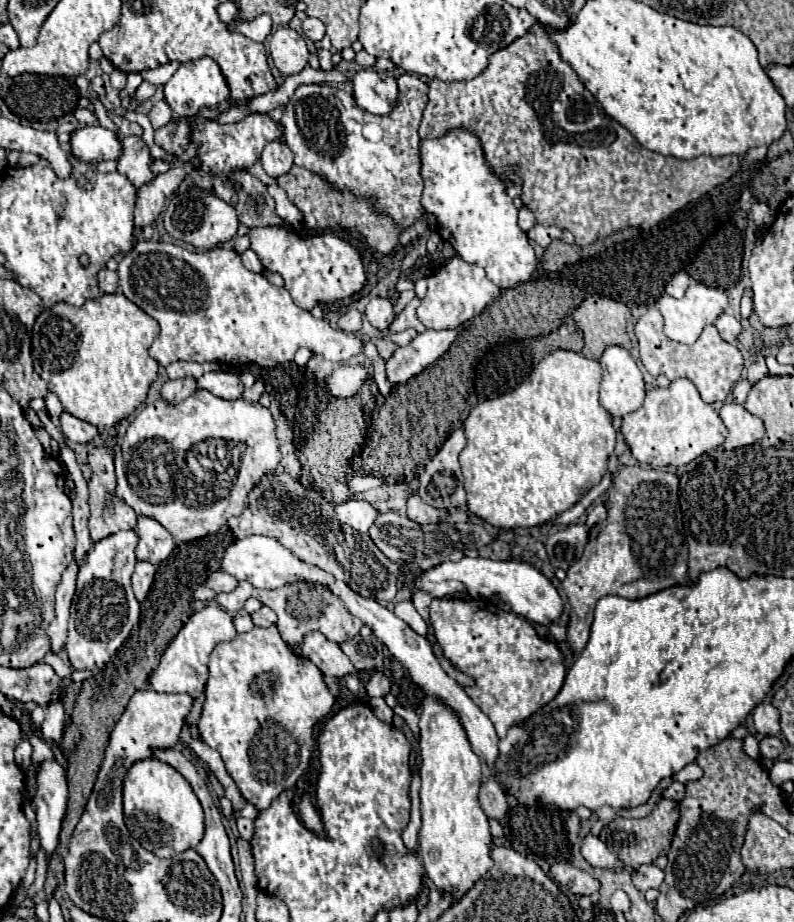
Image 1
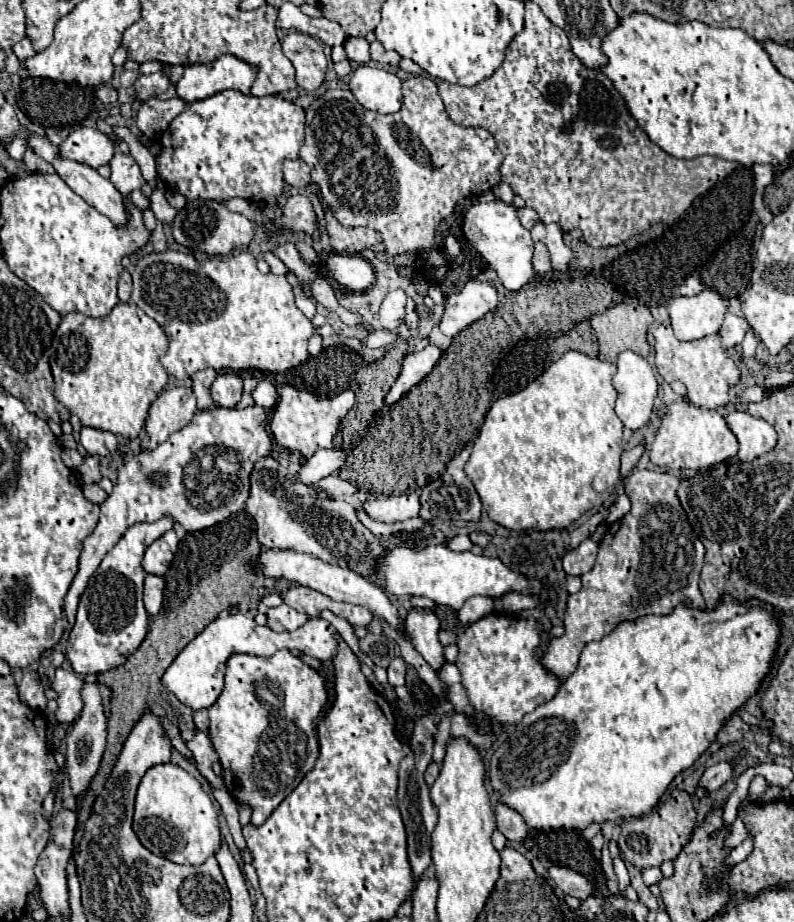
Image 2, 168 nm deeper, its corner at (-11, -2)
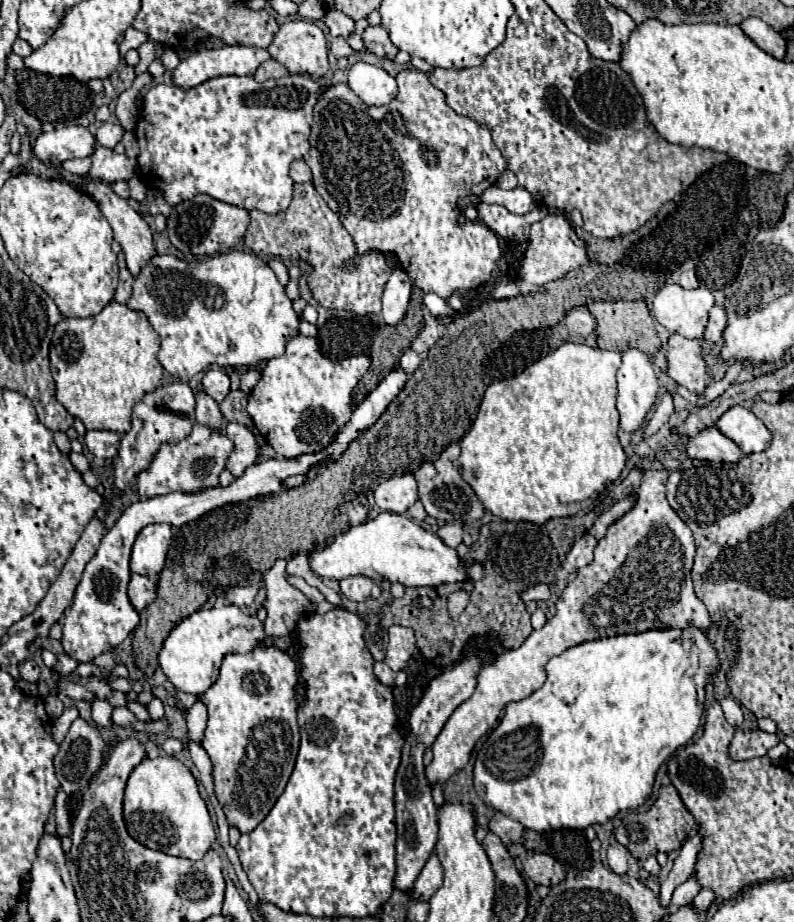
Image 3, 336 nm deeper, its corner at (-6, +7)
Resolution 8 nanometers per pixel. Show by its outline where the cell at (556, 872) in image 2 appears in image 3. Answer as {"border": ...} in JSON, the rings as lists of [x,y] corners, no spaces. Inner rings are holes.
{"border":[[[536,853],[532,857],[526,857],[522,861],[522,867],[524,867],[524,873],[536,885],[548,885],[548,887],[558,885],[566,877],[562,865],[546,853]]]}

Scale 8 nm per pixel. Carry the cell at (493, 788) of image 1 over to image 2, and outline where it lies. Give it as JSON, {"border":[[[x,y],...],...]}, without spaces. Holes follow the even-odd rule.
{"border":[[[499,802],[495,806],[495,818],[497,818],[497,828],[507,840],[523,840],[527,836],[527,824],[523,816],[509,808],[507,804]]]}

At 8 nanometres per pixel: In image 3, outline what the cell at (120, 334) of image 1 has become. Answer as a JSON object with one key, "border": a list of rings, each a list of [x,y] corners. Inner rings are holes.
{"border":[[[110,301],[98,315],[86,319],[64,319],[50,343],[50,371],[56,381],[56,399],[66,411],[80,419],[86,429],[108,429],[126,433],[130,427],[132,407],[150,391],[162,385],[162,365],[156,357],[160,349],[160,337],[148,323],[146,315],[132,311],[126,305]]]}

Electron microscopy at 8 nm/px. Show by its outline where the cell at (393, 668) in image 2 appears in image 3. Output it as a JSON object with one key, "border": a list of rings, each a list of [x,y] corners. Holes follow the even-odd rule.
{"border":[[[392,625],[388,629],[388,649],[386,649],[386,663],[394,669],[400,671],[406,667],[408,659],[412,657],[412,653],[416,651],[416,637],[414,631],[410,627],[402,627],[402,625]]]}

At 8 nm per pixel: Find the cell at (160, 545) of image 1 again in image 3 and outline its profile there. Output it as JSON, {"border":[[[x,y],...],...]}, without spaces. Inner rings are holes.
{"border":[[[166,523],[146,525],[134,541],[130,555],[130,571],[146,575],[156,581],[160,571],[164,569],[170,545],[172,545],[170,525]]]}

